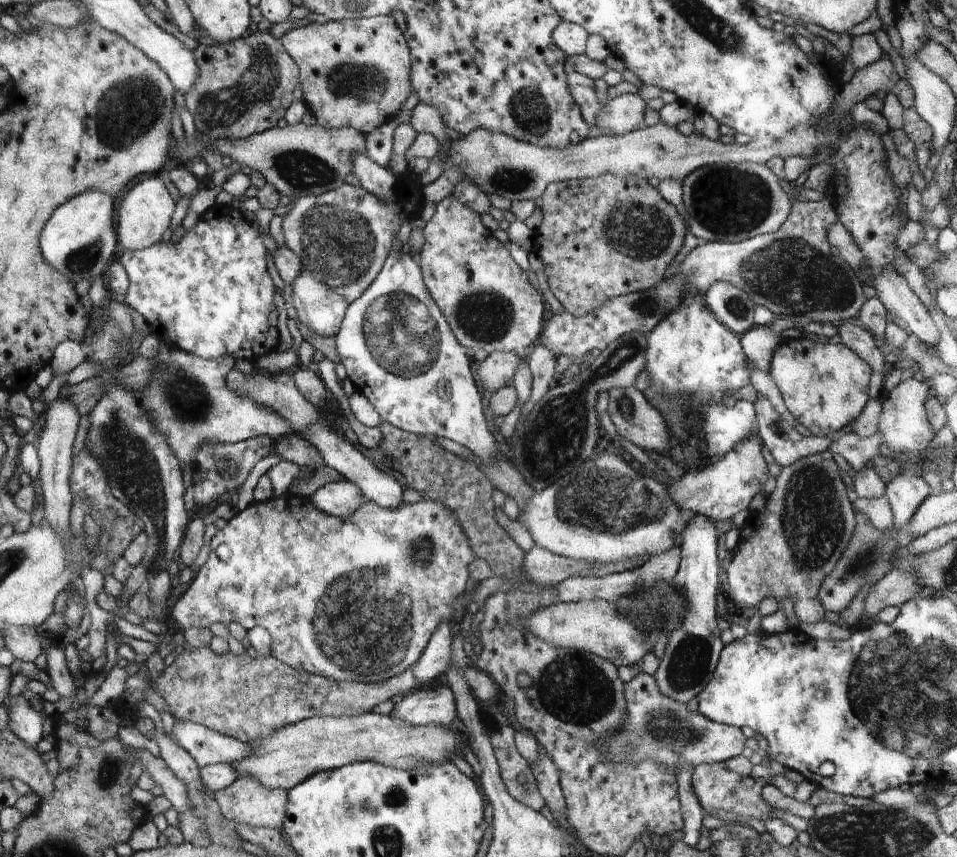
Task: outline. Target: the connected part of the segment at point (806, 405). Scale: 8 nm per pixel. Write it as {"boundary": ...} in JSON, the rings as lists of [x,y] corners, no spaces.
{"boundary":[[[805,336],[781,338],[775,348],[769,373],[777,383],[785,407],[818,437],[830,436],[848,423],[853,423],[869,399],[871,366],[854,354],[844,343],[812,341]]]}

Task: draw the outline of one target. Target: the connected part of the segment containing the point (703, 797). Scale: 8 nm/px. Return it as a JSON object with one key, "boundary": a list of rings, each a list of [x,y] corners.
{"boundary":[[[723,762],[719,763],[700,763],[693,768],[691,787],[694,789],[695,795],[698,797],[700,804],[707,814],[718,818],[726,819],[726,812],[731,811],[734,815],[742,816],[742,818],[758,818],[764,823],[770,818],[768,812],[774,810],[762,798],[762,789],[766,781],[762,777],[757,779],[751,775],[744,776],[737,772],[728,770]]]}

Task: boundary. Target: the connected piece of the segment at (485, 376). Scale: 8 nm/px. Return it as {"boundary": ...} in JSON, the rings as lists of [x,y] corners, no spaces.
{"boundary":[[[491,352],[478,366],[482,386],[490,393],[511,383],[521,357],[513,352]]]}

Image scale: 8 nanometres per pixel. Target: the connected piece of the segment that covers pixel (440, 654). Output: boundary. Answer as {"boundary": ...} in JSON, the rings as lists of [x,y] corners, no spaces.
{"boundary":[[[442,620],[428,641],[430,643],[425,648],[424,654],[413,666],[414,677],[419,683],[430,682],[436,676],[440,676],[442,672],[449,670],[453,626],[446,620]]]}

